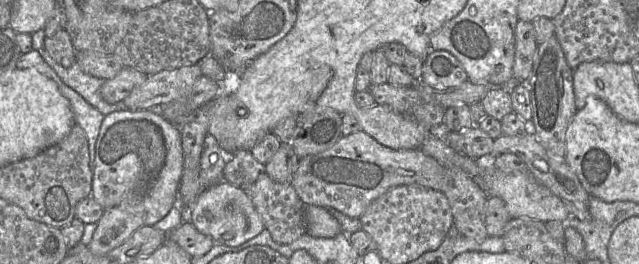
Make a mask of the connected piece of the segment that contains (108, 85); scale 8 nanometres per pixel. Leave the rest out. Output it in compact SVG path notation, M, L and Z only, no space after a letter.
M124 67L114 78L104 80L100 95L104 101L114 104L123 101L131 91L141 85L148 75L131 67Z

